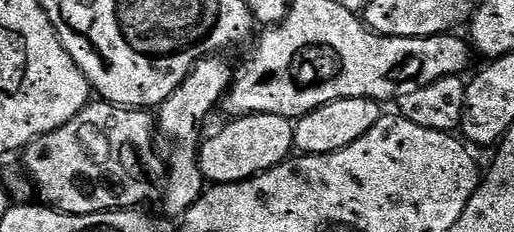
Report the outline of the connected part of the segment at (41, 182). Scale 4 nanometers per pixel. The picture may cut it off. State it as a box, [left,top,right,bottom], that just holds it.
[21,102,165,216]

